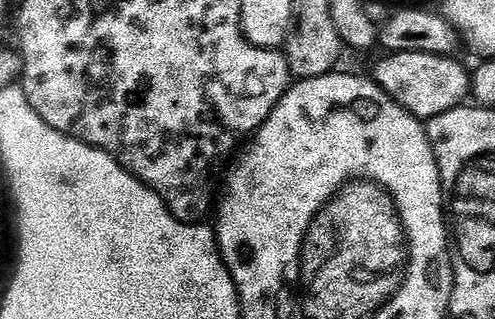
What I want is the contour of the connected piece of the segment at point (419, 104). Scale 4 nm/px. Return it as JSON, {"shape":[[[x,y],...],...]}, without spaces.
{"shape":[[[399,52],[397,54],[386,54],[383,58],[386,59],[379,60],[373,67],[373,75],[371,74],[372,82],[376,83],[398,107],[408,111],[418,121],[428,121],[435,115],[442,115],[444,111],[449,111],[453,107],[458,106],[464,100],[461,99],[464,95],[466,98],[466,84],[470,82],[471,75],[468,70],[465,72],[453,57],[438,57],[422,54],[419,58],[419,55],[415,52]]]}

